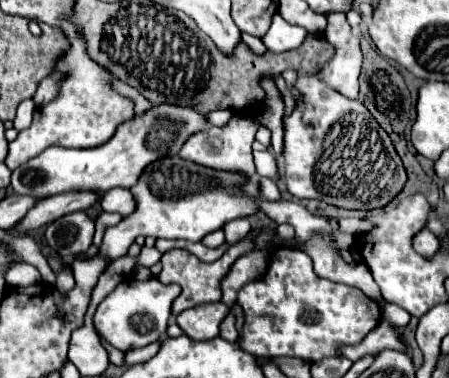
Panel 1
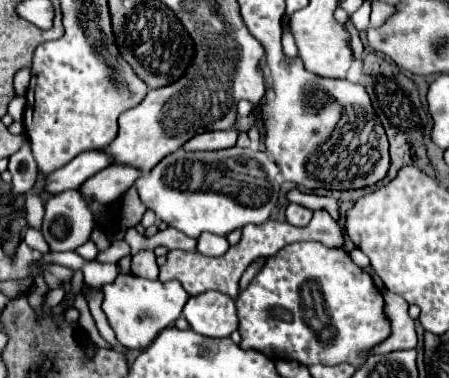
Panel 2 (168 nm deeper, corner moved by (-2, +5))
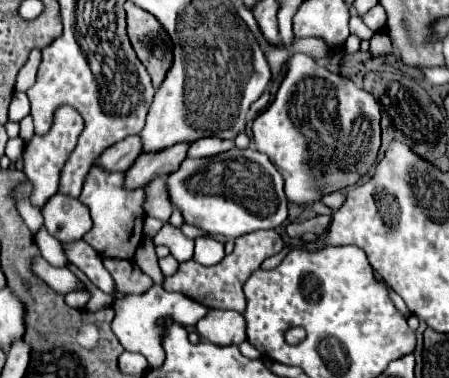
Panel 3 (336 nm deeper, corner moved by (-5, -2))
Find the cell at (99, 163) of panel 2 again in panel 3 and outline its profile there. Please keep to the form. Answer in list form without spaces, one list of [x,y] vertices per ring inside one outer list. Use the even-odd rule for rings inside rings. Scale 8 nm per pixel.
[[[127,137],[115,145],[111,145],[109,149],[105,149],[93,163],[93,167],[101,167],[105,171],[127,171],[127,167],[131,167],[133,159],[137,159],[139,153],[139,137]]]

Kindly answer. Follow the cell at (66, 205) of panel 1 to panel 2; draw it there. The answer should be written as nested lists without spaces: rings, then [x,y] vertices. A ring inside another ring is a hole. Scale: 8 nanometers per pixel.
[[[112,164],[108,168],[104,168],[104,172],[98,172],[88,182],[84,182],[80,192],[88,202],[98,200],[102,204],[108,204],[108,202],[114,202],[116,198],[120,198],[122,194],[126,194],[126,190],[140,176],[142,176],[142,172],[138,168],[128,168],[128,164],[118,164],[118,166]]]

